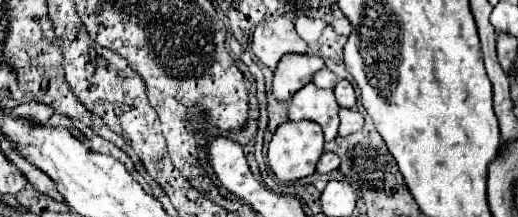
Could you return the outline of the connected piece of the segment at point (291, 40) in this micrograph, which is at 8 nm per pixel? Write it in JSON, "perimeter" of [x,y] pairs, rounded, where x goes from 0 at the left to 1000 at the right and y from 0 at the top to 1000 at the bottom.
{"perimeter":[[[554,78],[508,97],[488,143],[485,235],[523,327],[531,327],[550,244],[589,244],[589,226],[593,198],[573,161],[562,88]]]}

